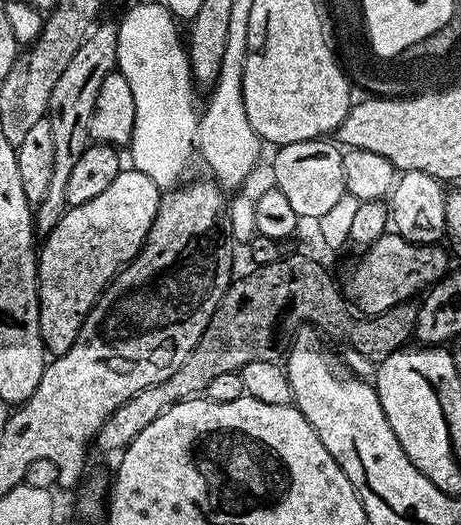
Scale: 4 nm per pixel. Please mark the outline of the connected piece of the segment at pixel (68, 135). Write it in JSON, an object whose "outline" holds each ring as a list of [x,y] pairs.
{"outline":[[[101,20],[89,33],[88,38],[74,51],[74,59],[66,71],[62,71],[54,91],[50,91],[47,119],[54,138],[54,175],[50,175],[50,188],[45,197],[34,207],[34,220],[37,234],[46,235],[58,223],[58,219],[69,208],[66,199],[66,183],[78,163],[82,151],[92,141],[90,135],[90,115],[94,115],[94,102],[98,100],[98,91],[102,88],[102,79],[116,69],[116,52],[118,51],[117,26]]]}

